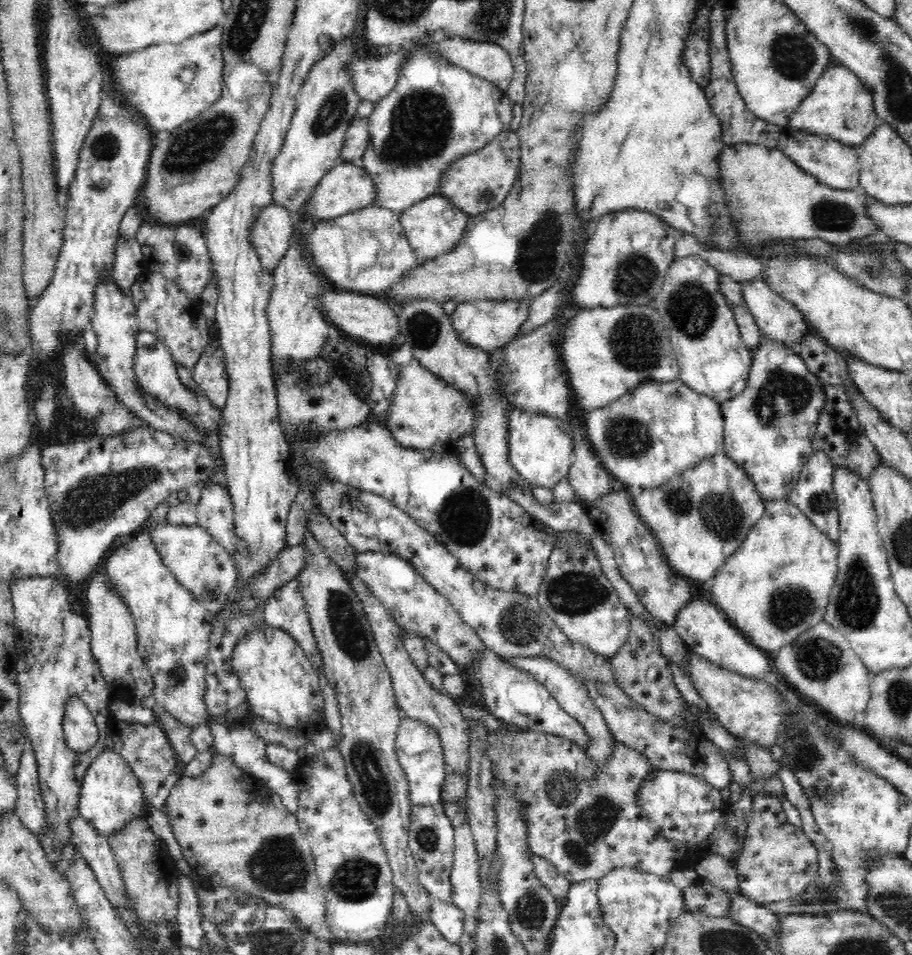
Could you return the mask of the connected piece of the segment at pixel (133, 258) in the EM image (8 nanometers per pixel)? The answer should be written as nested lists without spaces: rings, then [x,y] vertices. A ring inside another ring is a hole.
[[[117,238],[113,277],[120,289],[131,298],[131,286],[140,274],[140,260],[143,258],[141,246],[137,239]]]

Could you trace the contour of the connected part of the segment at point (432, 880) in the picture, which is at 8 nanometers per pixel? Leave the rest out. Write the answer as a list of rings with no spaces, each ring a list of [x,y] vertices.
[[[443,803],[434,806],[414,804],[410,811],[408,846],[416,861],[419,883],[427,890],[430,899],[450,903],[452,899],[451,870],[455,838],[451,820],[447,818]]]

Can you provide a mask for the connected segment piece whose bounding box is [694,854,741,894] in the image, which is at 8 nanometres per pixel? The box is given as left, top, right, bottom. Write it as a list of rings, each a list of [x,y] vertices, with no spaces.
[[[709,854],[696,862],[695,871],[700,881],[710,882],[712,886],[738,891],[737,872],[733,864],[720,854]]]

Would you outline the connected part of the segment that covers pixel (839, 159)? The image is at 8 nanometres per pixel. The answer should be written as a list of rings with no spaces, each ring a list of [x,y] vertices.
[[[784,136],[780,138],[776,147],[789,156],[801,169],[810,173],[818,182],[838,190],[860,189],[860,163],[854,147],[829,139],[826,146],[813,151],[811,146],[806,146],[803,142],[796,142],[795,138]]]

